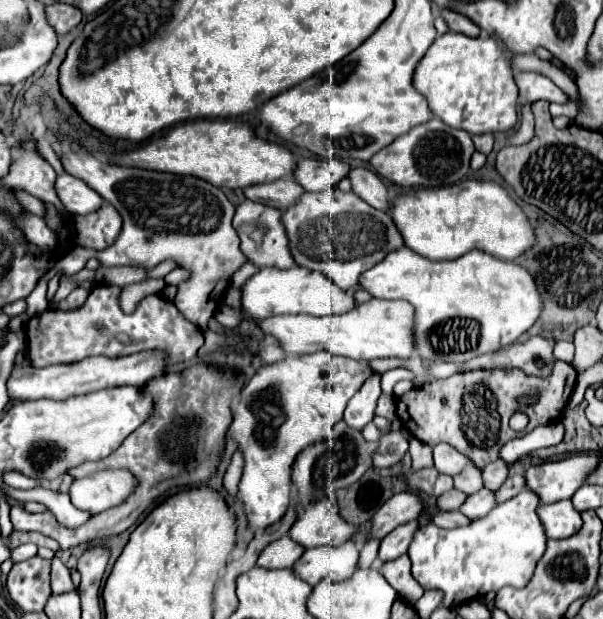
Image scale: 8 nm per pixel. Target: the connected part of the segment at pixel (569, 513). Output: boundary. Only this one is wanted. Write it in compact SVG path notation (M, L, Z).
M568 499L540 505L538 517L542 519L542 527L546 527L548 539L566 539L582 527L582 517Z

